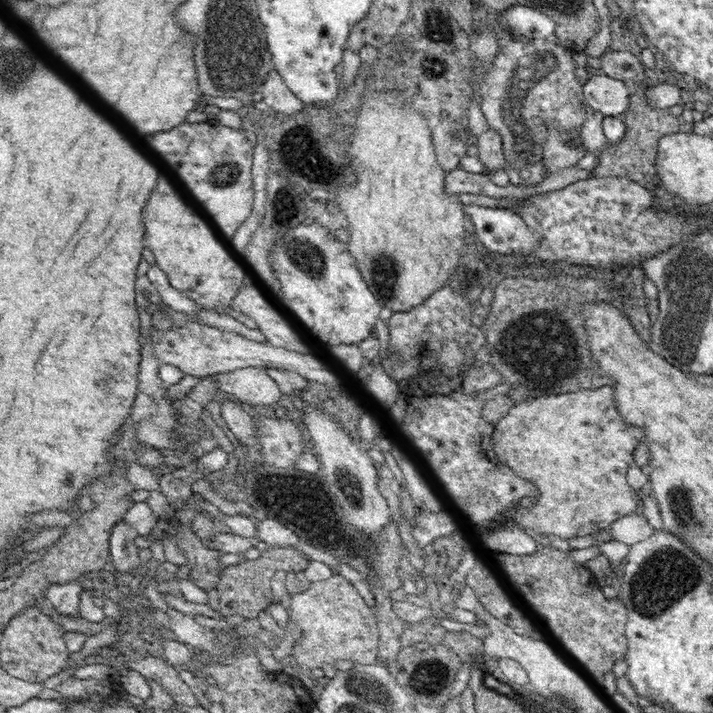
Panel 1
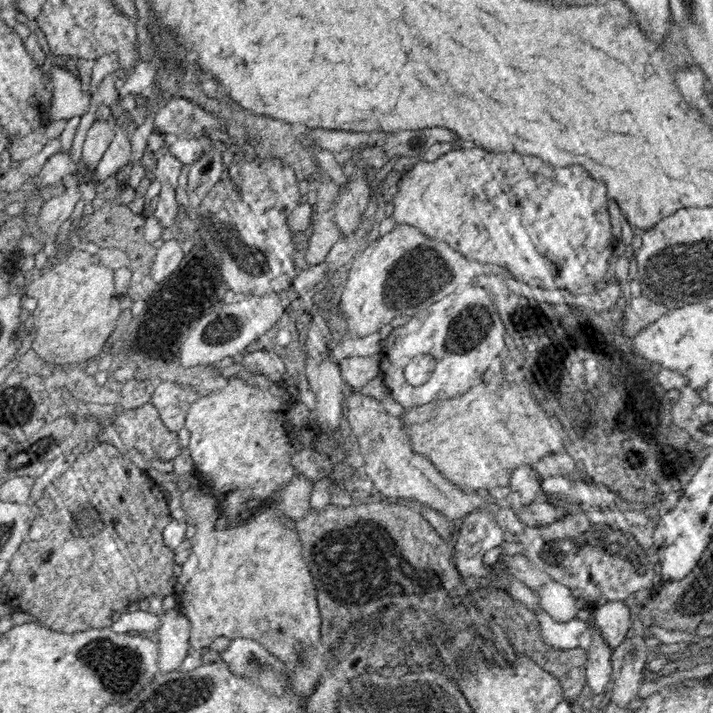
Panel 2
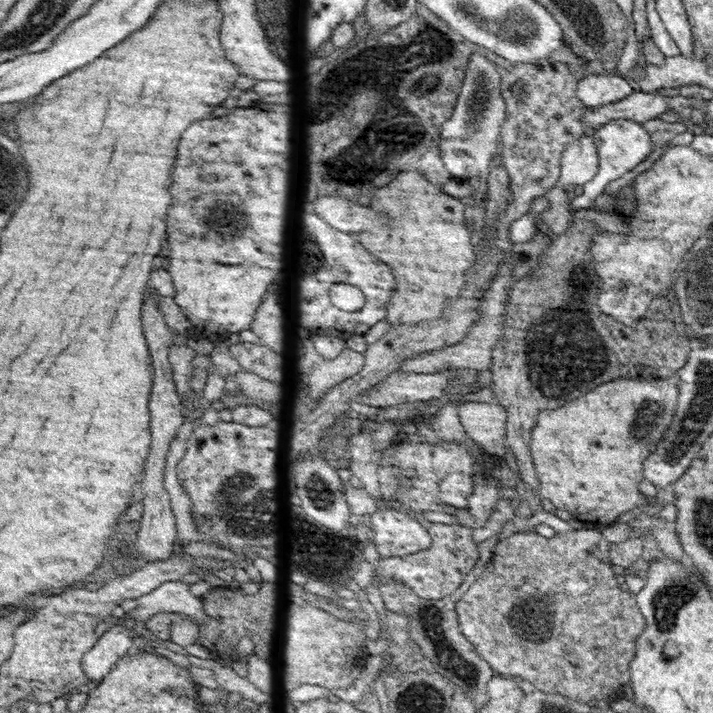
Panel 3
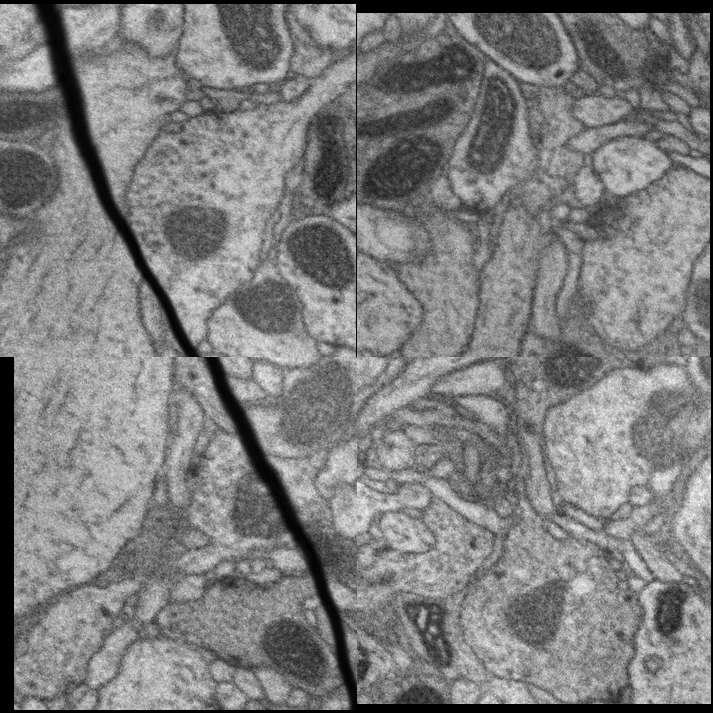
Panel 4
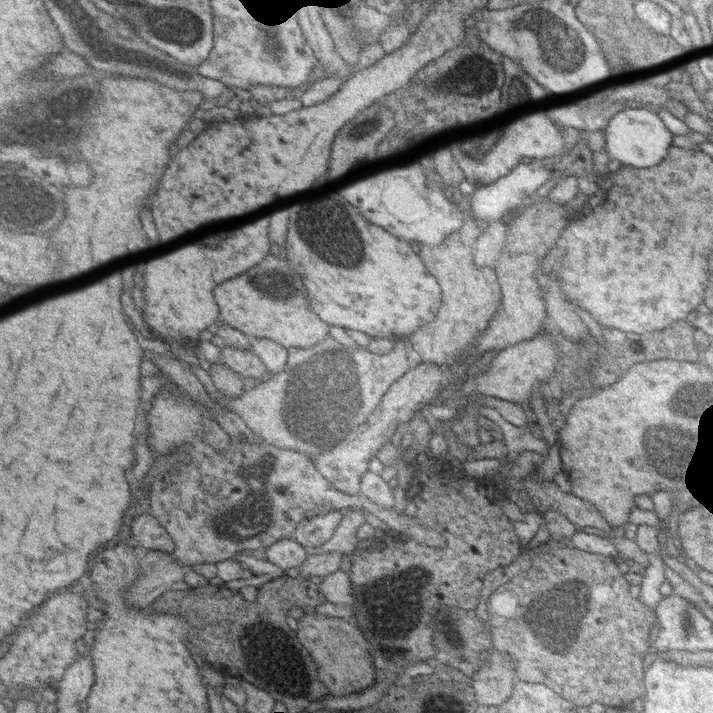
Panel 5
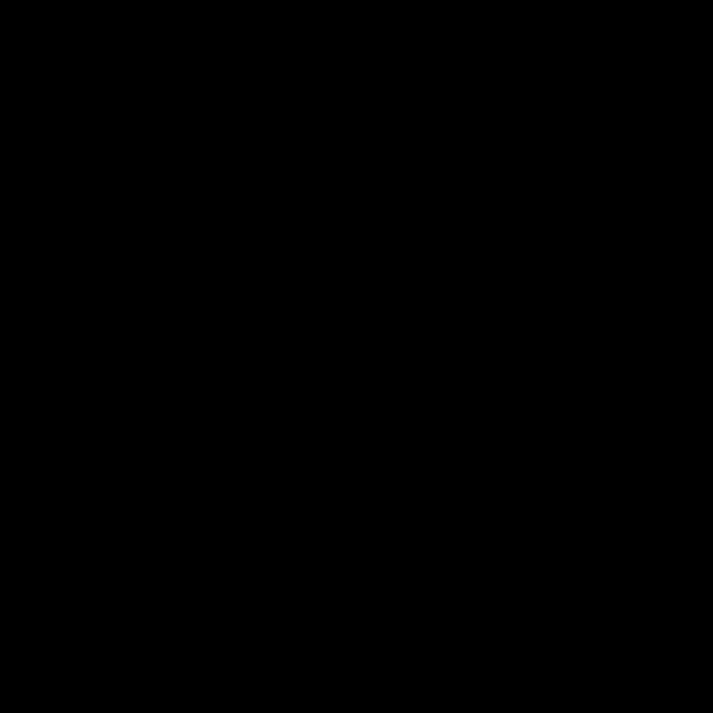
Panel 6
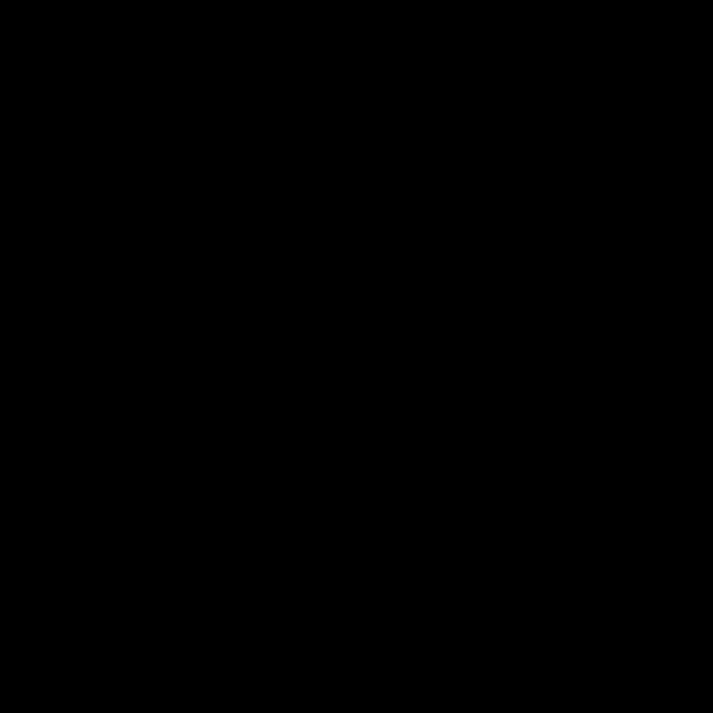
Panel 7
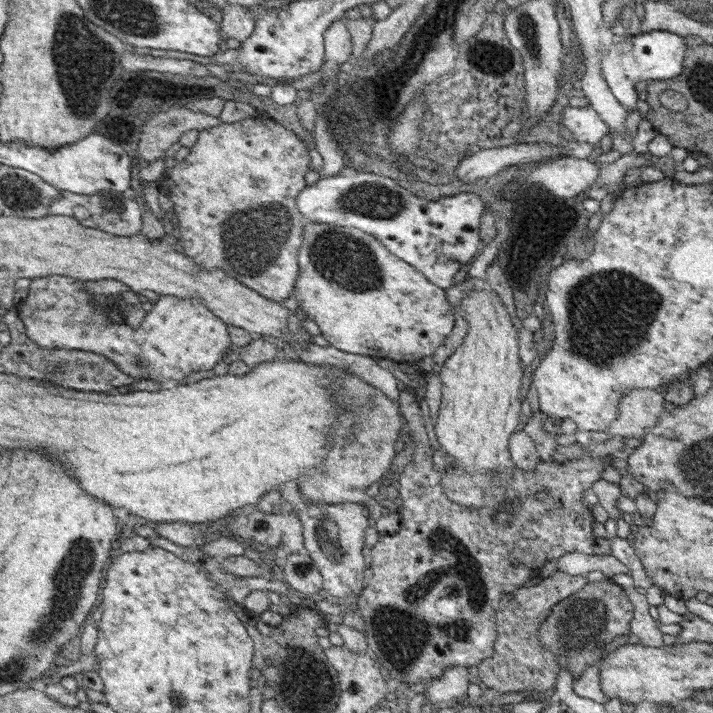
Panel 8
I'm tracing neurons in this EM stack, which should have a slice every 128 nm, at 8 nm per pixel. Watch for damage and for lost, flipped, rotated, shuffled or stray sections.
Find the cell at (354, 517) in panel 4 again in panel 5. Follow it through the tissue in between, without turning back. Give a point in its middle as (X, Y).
(344, 540)

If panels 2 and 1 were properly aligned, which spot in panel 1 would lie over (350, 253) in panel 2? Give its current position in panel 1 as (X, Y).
(270, 353)

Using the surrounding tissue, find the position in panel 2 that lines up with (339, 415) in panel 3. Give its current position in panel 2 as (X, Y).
(298, 362)

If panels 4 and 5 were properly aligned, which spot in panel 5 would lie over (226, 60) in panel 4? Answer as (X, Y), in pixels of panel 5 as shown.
(246, 64)

